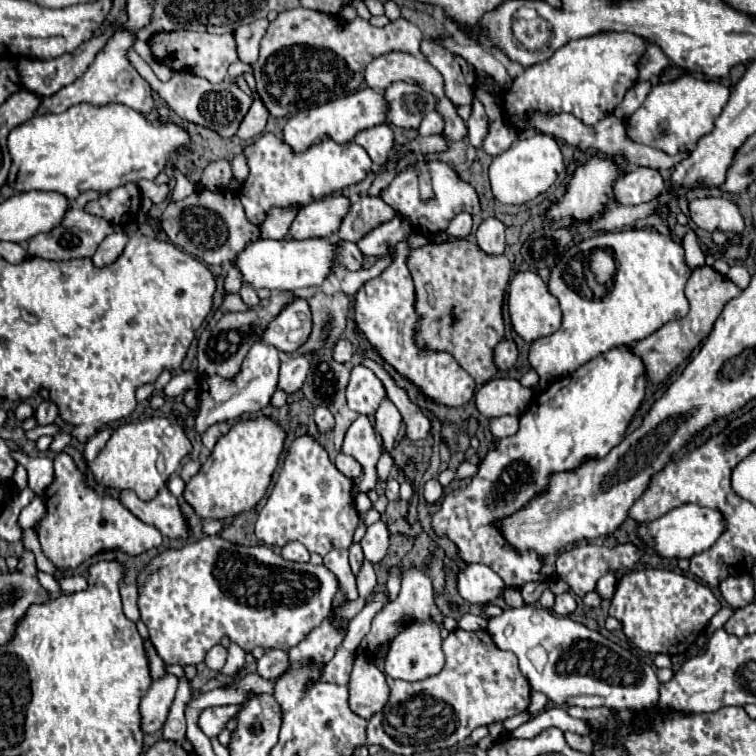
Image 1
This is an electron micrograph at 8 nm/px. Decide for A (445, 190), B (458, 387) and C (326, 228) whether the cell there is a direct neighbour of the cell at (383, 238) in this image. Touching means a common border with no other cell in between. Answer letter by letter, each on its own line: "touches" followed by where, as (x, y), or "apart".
A: touches (407, 219)
B: touches (396, 244)
C: apart

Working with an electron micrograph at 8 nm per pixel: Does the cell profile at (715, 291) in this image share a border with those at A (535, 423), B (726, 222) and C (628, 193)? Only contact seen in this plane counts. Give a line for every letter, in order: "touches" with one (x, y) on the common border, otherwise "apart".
A: touches (641, 361)
B: apart
C: apart

